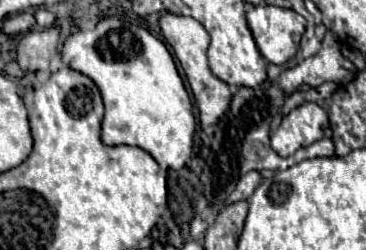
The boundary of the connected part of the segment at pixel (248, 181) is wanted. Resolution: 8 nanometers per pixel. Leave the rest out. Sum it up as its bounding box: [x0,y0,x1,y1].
[229,170,263,202]

